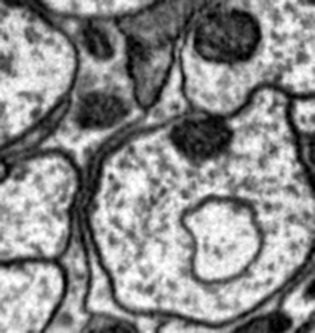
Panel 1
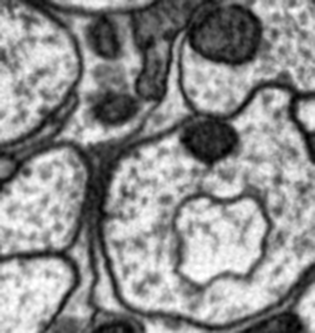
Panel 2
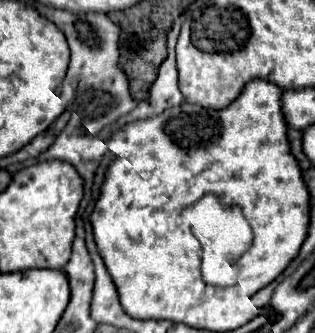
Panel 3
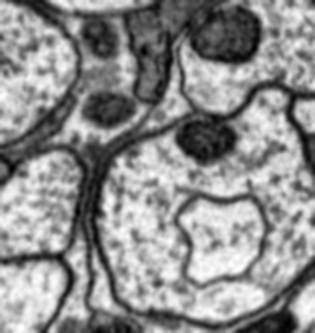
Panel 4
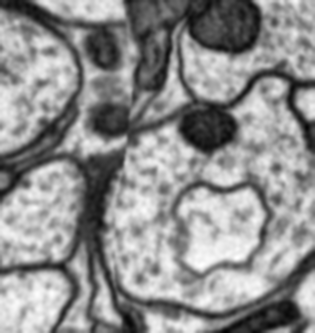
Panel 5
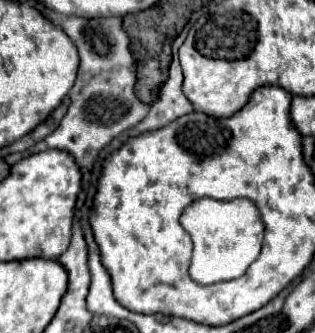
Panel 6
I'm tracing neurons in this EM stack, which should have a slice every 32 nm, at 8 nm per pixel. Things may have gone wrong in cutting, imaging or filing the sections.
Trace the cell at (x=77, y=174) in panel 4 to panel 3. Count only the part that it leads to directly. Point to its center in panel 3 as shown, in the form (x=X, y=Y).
(x=31, y=225)

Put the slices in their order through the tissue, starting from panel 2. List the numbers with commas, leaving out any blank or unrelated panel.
2, 5, 4, 6, 1, 3

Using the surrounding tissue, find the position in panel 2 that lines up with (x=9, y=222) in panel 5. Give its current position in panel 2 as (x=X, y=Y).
(x=9, y=211)

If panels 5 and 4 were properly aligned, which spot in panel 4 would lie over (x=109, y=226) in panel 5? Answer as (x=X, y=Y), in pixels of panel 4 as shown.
(x=109, y=215)

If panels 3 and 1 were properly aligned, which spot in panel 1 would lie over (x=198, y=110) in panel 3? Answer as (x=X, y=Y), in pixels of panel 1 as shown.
(x=204, y=118)

